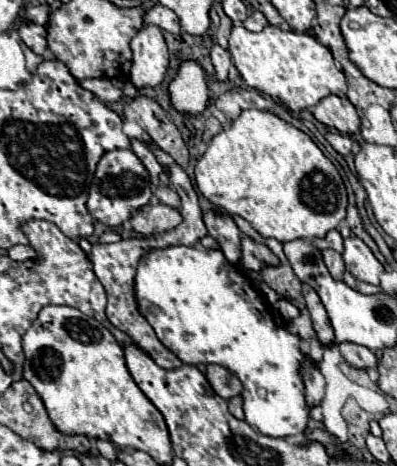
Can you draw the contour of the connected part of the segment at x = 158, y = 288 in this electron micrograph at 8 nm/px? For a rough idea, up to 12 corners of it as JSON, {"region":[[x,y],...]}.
{"region":[[147,251],[137,303],[245,421],[307,429],[299,337],[221,251]]}

